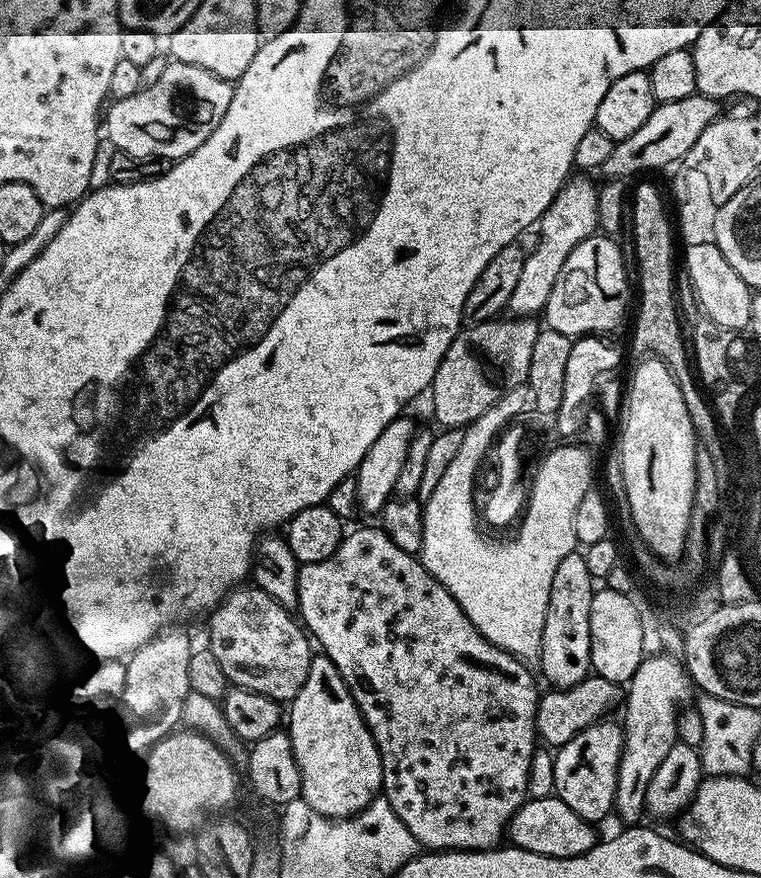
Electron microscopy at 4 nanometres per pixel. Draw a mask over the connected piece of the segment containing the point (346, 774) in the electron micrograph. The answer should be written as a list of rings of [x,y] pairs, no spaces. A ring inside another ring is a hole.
[[[313,655],[302,690],[287,705],[286,731],[298,762],[301,797],[315,812],[333,818],[354,816],[381,795],[384,779],[378,746],[328,656]]]

